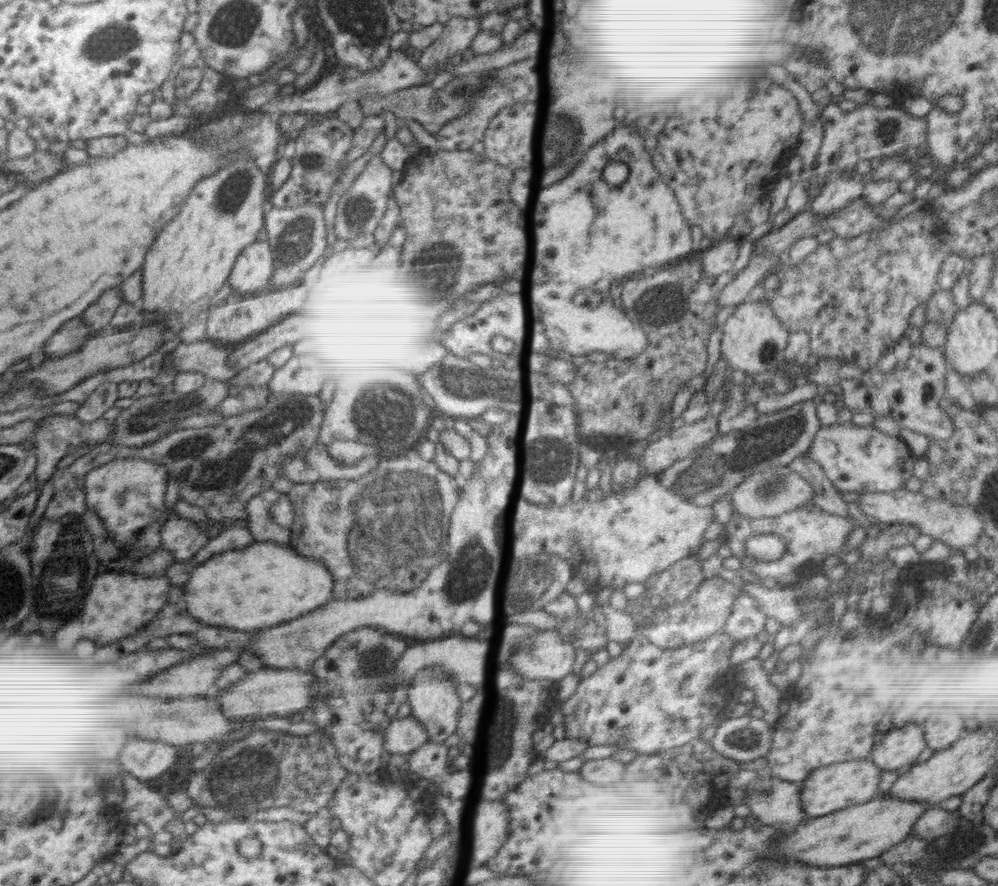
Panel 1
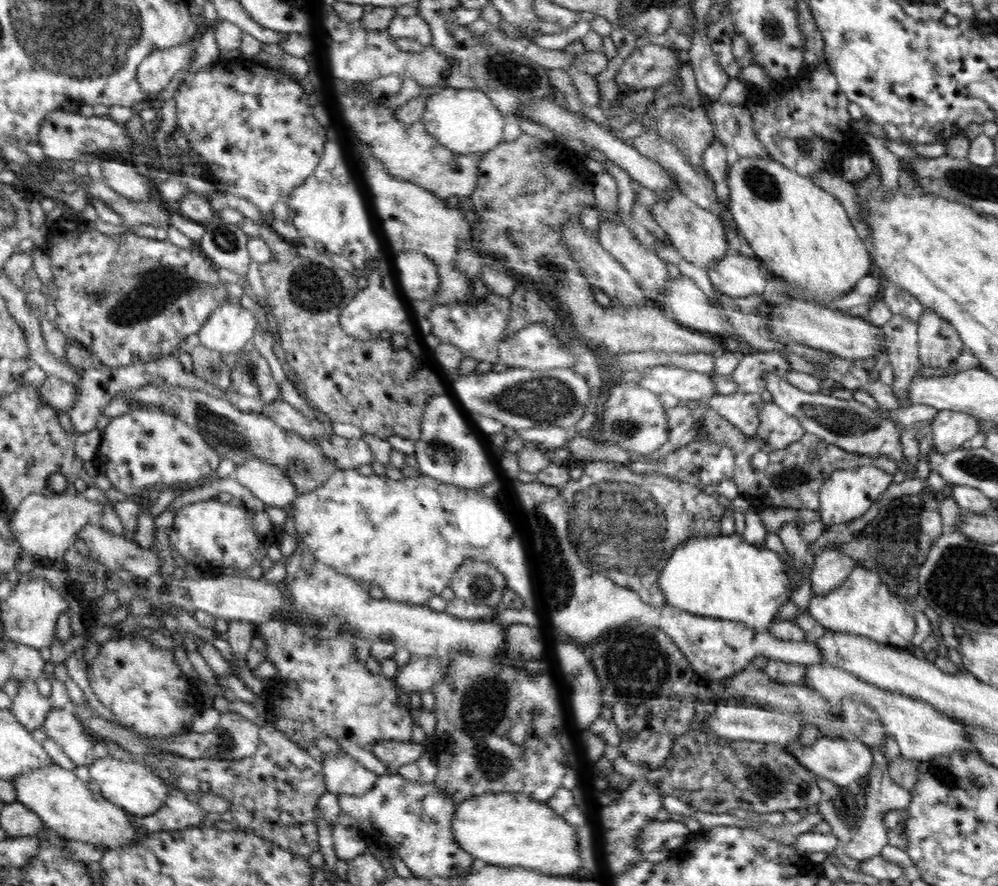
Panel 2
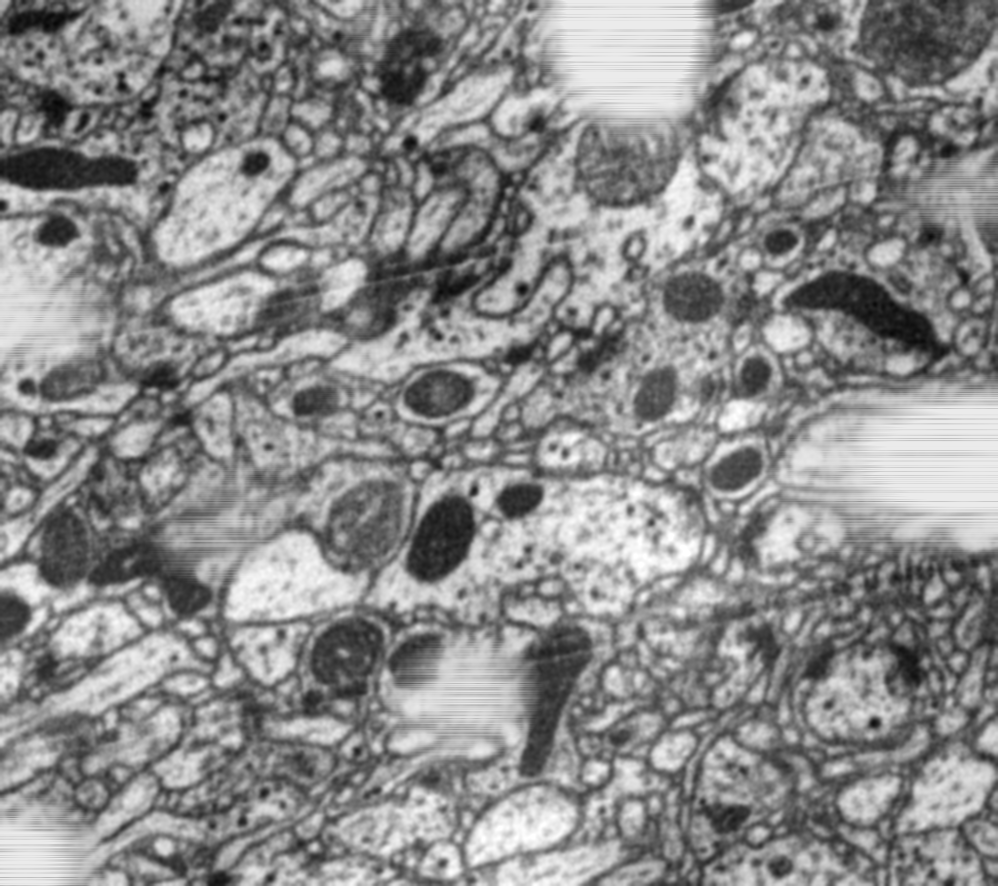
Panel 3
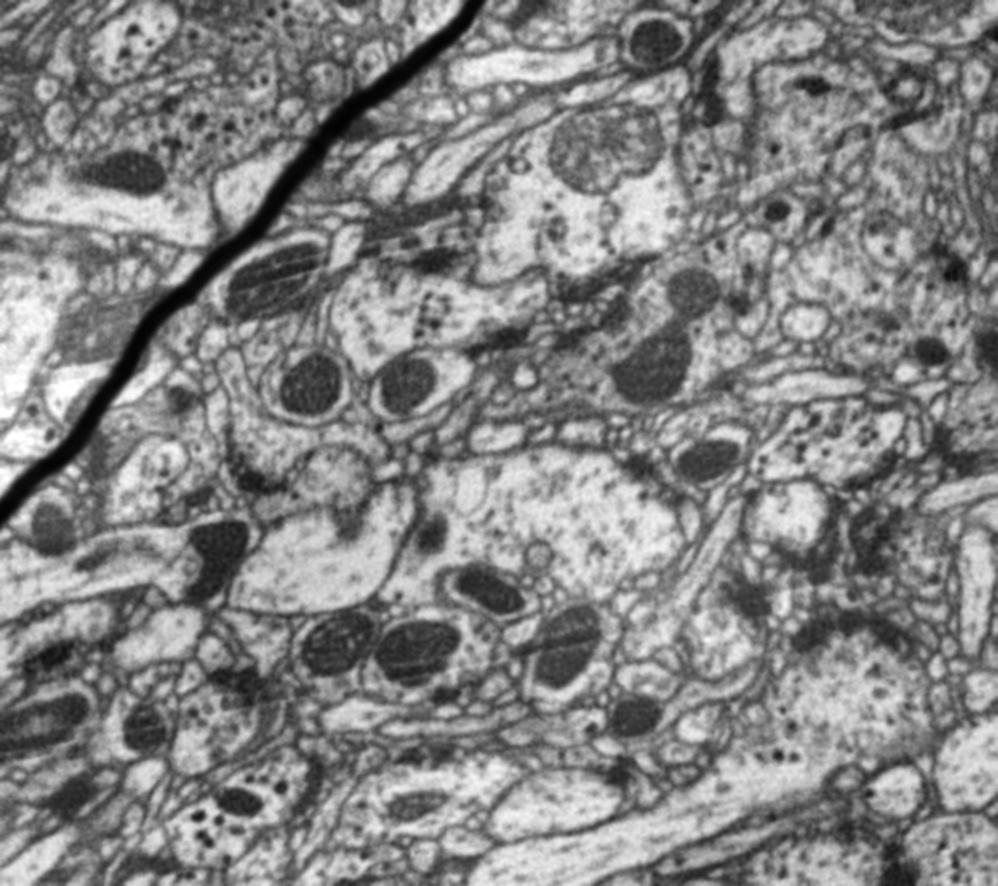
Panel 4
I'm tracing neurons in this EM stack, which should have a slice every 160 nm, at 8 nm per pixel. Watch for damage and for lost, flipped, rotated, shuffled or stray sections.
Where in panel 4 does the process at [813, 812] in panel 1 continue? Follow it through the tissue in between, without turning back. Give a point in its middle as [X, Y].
[896, 793]

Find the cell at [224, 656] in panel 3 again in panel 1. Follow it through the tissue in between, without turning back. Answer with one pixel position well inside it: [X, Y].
[252, 589]

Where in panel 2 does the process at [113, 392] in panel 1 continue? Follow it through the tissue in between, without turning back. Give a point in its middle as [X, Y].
[902, 352]

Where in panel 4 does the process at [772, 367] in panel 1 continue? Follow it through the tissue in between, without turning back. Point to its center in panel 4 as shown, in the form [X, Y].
[803, 322]

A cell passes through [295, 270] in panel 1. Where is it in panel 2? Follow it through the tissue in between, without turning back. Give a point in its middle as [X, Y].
[698, 236]

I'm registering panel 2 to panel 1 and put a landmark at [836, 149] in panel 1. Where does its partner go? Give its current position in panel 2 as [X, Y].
[148, 157]

